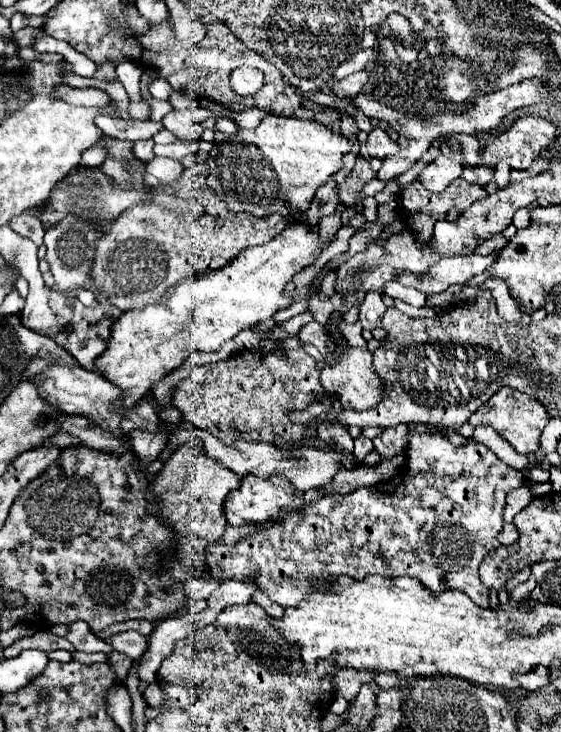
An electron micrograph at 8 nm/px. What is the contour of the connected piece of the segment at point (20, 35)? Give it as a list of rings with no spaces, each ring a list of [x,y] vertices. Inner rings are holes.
[[[27,27],[15,33],[15,41],[19,47],[29,47],[40,33],[45,33],[43,27]]]

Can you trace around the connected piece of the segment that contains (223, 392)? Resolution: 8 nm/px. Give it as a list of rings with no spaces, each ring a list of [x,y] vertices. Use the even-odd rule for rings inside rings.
[[[301,347],[293,351],[247,349],[225,361],[195,367],[175,389],[173,405],[181,407],[189,423],[211,431],[223,443],[233,443],[237,439],[261,439],[273,445],[299,445],[311,425],[295,425],[287,415],[289,411],[305,409],[315,399],[313,393],[317,391],[323,391],[320,371],[315,360]]]

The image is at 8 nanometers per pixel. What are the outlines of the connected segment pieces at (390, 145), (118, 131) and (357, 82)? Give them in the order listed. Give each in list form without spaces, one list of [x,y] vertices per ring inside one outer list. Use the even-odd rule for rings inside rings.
[[[373,127],[373,131],[369,133],[369,139],[367,139],[367,153],[369,153],[369,157],[387,159],[393,153],[397,153],[397,143],[381,127]]]
[[[97,115],[95,125],[103,131],[103,135],[123,141],[139,141],[139,139],[151,139],[157,131],[163,129],[157,121],[123,121],[109,115]]]
[[[357,71],[357,73],[341,79],[339,83],[335,83],[331,93],[337,97],[355,97],[363,89],[363,85],[367,83],[367,77],[369,77],[367,71]]]

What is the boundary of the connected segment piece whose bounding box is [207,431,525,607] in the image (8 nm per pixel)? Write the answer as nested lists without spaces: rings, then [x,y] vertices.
[[[413,431],[405,453],[407,463],[385,483],[359,487],[347,495],[325,495],[315,505],[291,511],[279,523],[259,525],[257,533],[243,537],[237,545],[211,543],[207,547],[207,563],[213,579],[223,581],[229,577],[237,581],[253,581],[269,595],[271,601],[283,607],[297,607],[297,603],[305,599],[305,591],[309,591],[305,583],[297,583],[301,575],[313,575],[319,579],[329,579],[329,575],[363,579],[369,573],[383,577],[407,575],[419,579],[425,587],[433,589],[433,593],[441,593],[445,589],[465,591],[473,603],[485,607],[489,591],[479,581],[477,569],[487,553],[501,545],[497,541],[497,533],[503,527],[505,497],[509,491],[525,483],[523,473],[497,459],[483,443],[471,441],[465,447],[453,447],[441,433],[421,435]]]

